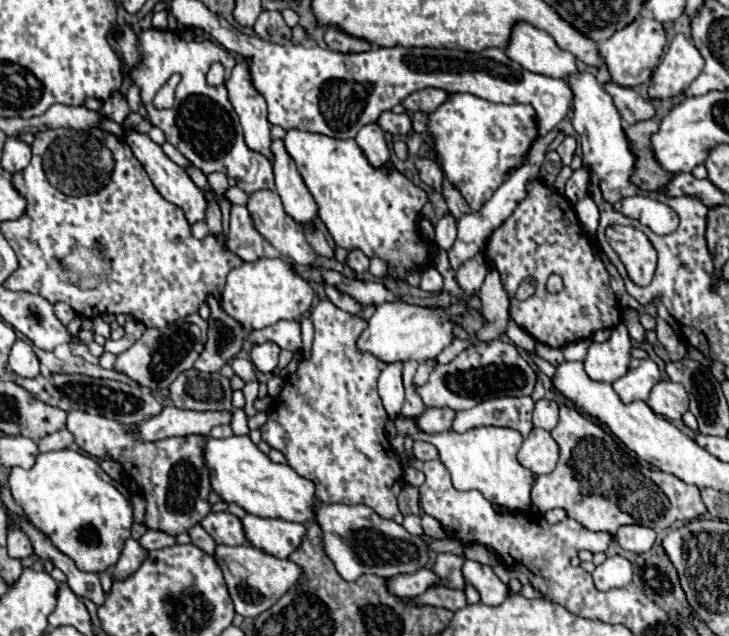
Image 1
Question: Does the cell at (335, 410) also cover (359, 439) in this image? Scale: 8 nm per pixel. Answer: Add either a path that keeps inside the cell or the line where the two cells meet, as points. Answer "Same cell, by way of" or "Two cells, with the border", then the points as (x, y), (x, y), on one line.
Same cell, by way of (363, 432)

